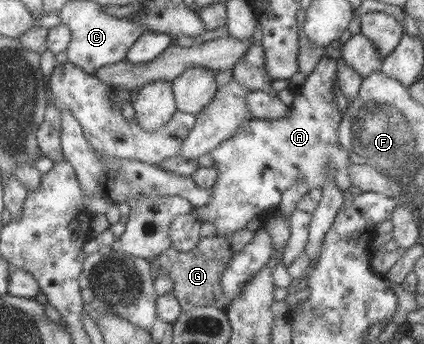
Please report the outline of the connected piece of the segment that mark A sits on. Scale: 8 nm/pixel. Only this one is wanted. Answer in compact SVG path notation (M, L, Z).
M322 55L315 69L305 76L304 83L296 89L286 118L252 118L211 152L213 167L218 173L212 188L214 196L208 204L196 206L196 214L201 222L214 225L217 237L227 240L229 234L240 232L248 220L257 218L258 212L276 208L281 194L297 180L303 180L309 190L320 190L325 180L325 166L331 168L331 180L338 190L346 193L350 188L350 162L337 141L341 113L330 93L336 71L336 61Z

